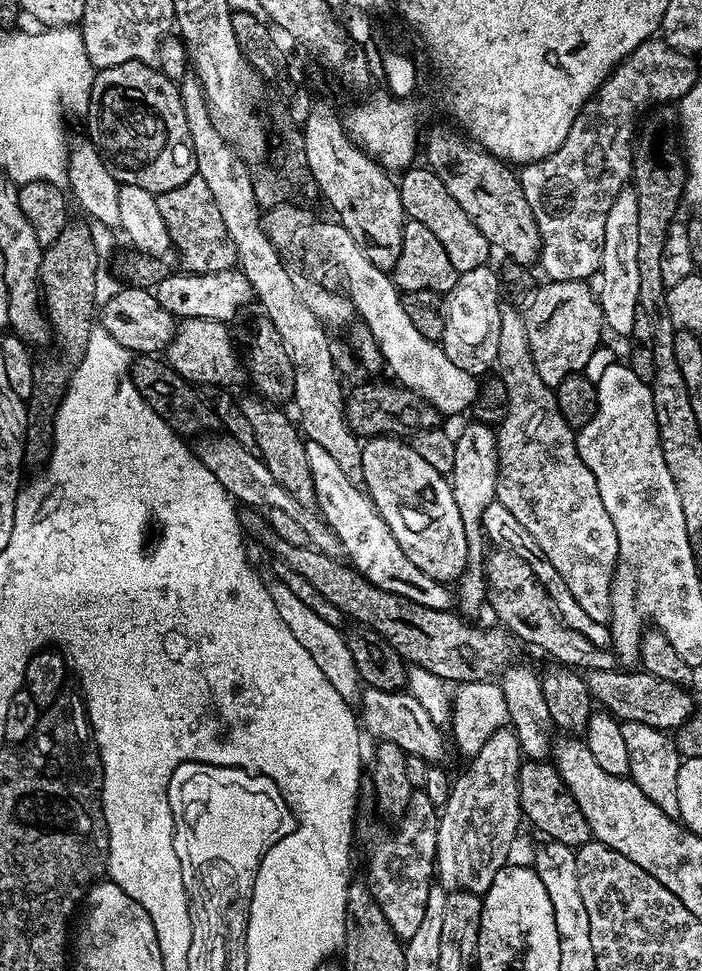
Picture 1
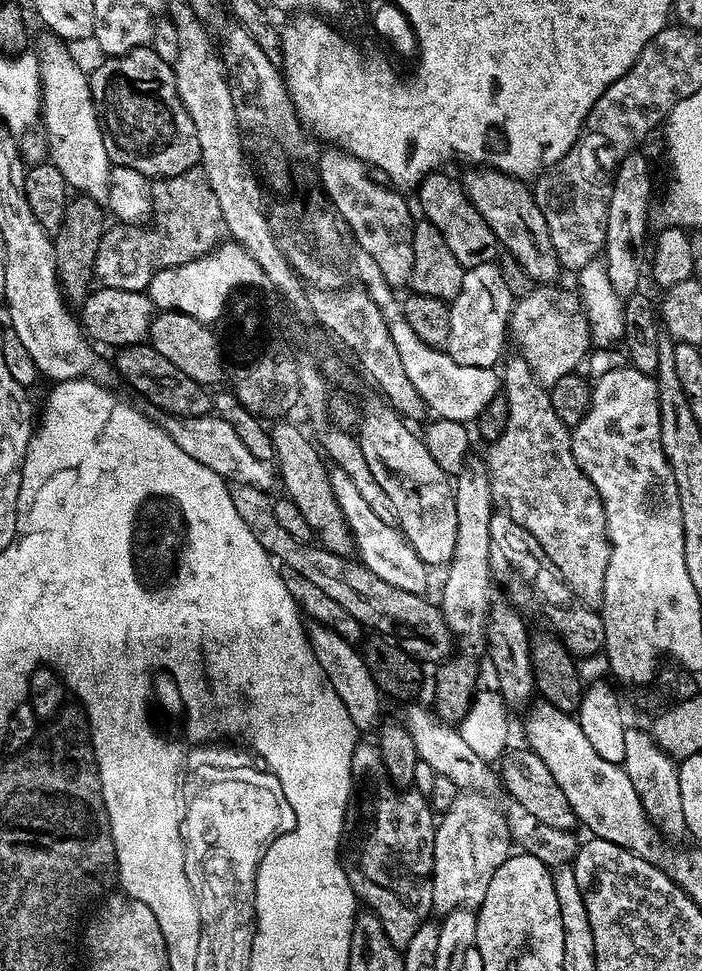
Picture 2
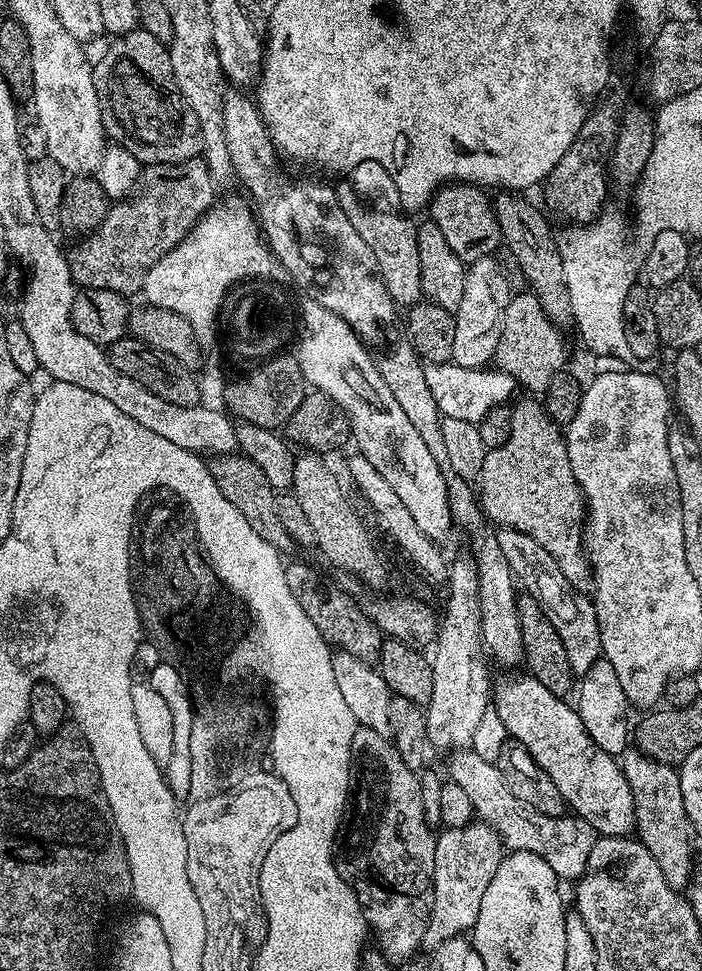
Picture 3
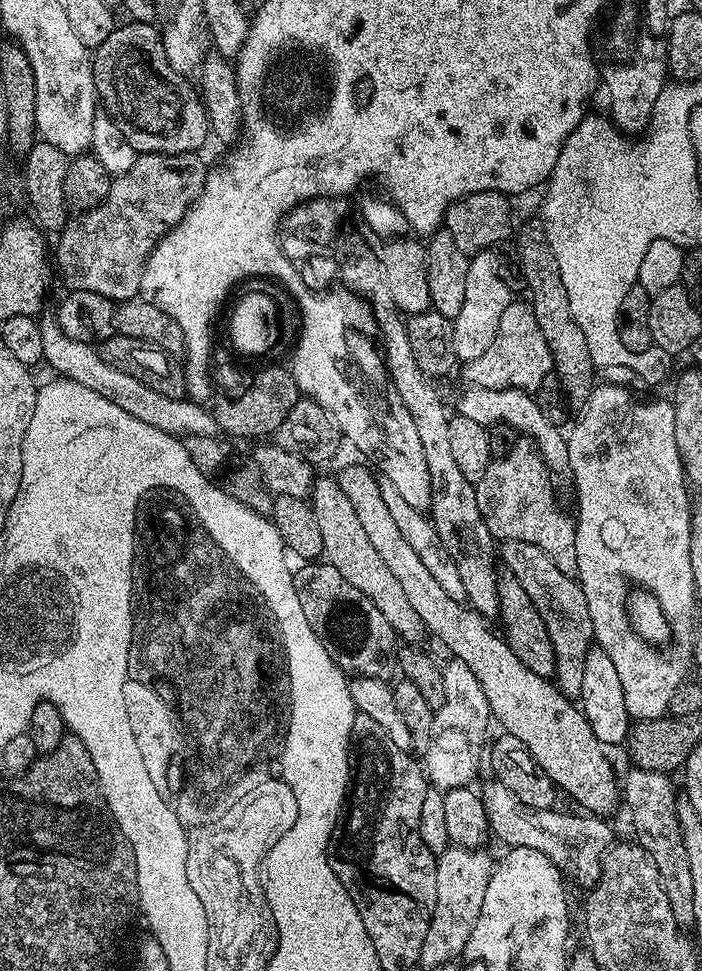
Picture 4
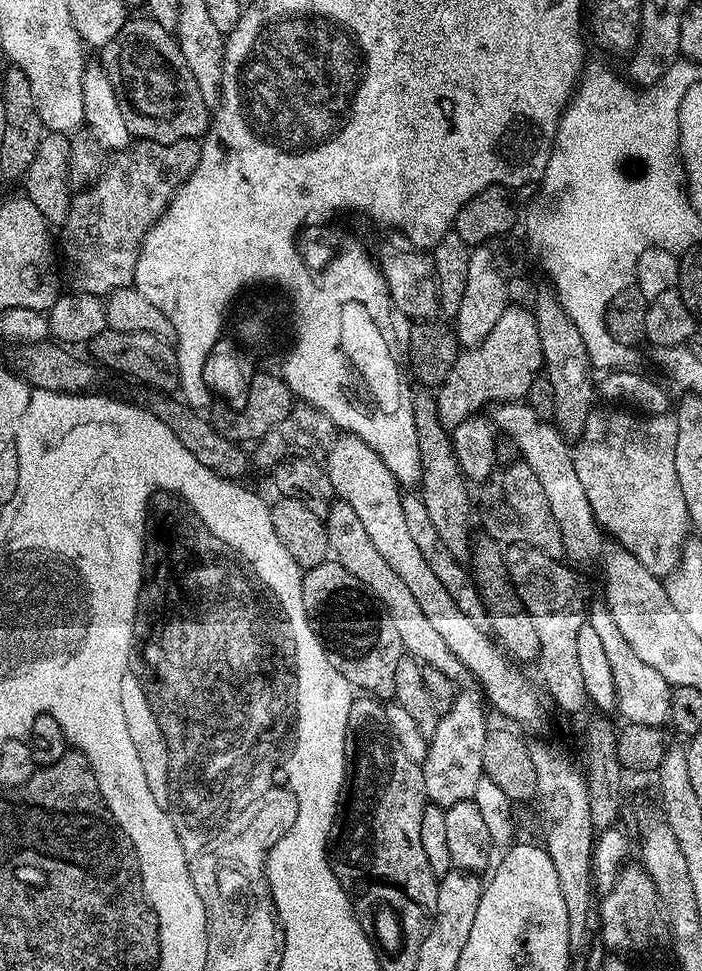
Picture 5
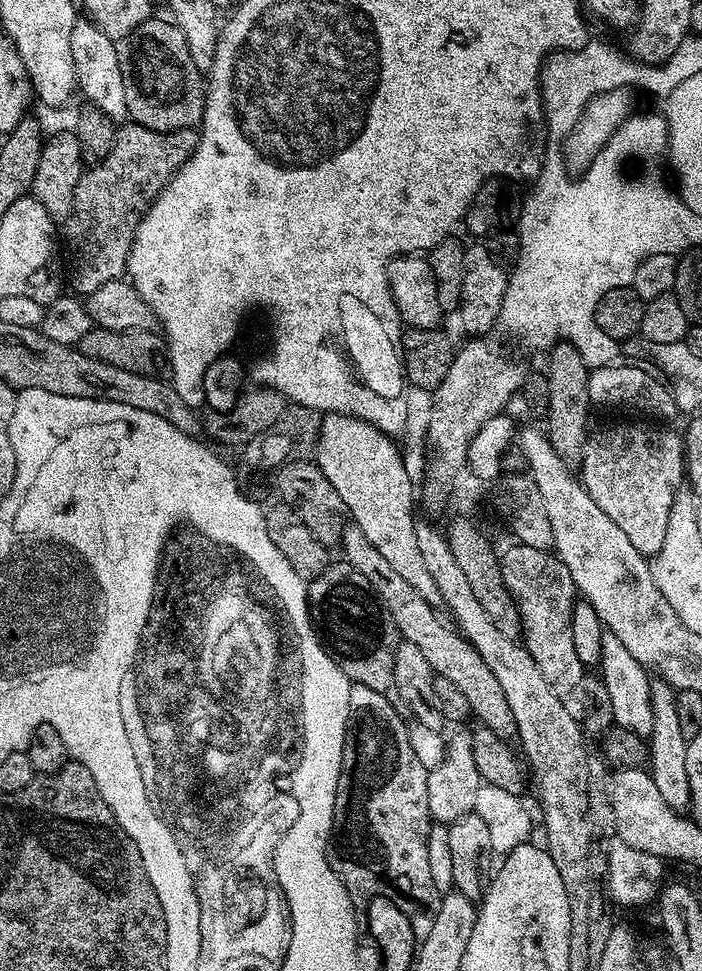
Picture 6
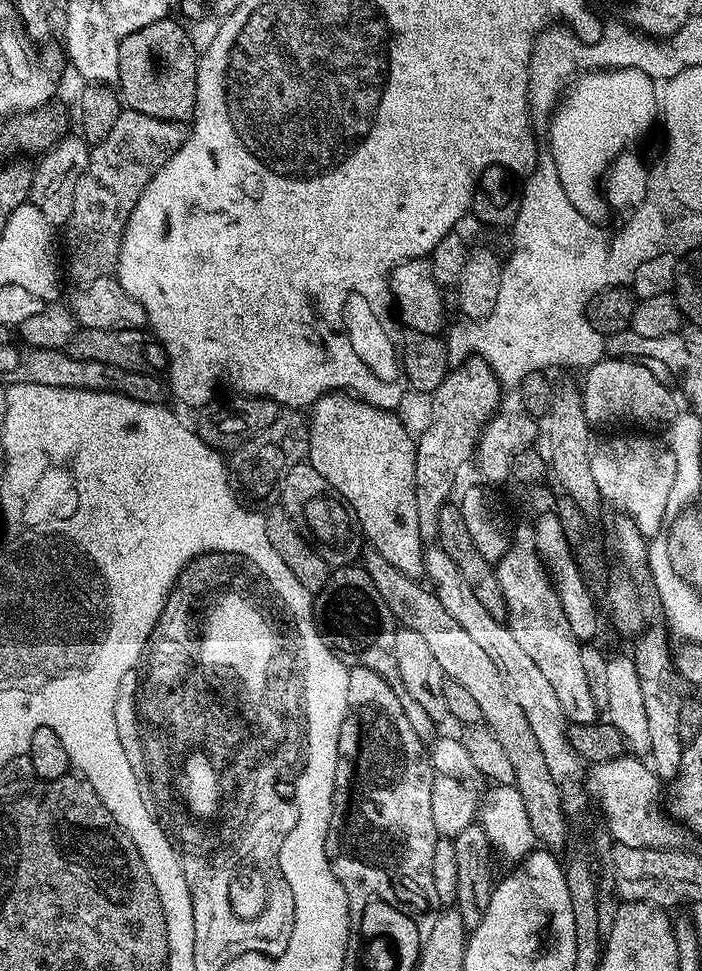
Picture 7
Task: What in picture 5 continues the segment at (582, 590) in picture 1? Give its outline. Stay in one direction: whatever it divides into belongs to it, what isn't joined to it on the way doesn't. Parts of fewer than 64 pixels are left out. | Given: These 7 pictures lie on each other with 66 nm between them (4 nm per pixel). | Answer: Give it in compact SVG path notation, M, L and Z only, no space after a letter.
M517 462L497 467L487 480L483 481L478 496L478 524L483 535L494 538L501 546L521 544L534 550L542 550L550 558L560 560L564 556L562 530L550 514L550 502L546 502L546 490L538 482L538 474L527 462Z

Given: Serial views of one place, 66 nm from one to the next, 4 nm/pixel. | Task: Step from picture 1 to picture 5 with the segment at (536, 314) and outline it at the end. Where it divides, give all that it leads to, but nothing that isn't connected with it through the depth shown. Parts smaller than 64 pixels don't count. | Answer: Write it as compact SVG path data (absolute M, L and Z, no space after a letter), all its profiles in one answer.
M509 306L498 318L498 326L486 334L481 344L475 344L473 348L464 348L459 358L450 366L450 374L446 374L444 381L435 389L434 399L436 401L436 413L438 418L446 426L461 424L463 420L473 419L476 412L483 404L491 405L493 402L520 402L525 399L530 390L530 382L541 375L544 367L542 358L542 342L538 338L538 326L535 315L524 308Z

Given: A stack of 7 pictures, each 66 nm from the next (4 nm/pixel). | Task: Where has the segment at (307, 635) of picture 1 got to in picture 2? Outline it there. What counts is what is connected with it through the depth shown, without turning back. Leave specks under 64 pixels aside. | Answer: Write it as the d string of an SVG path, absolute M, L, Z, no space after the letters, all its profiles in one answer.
M312 626L307 629L308 645L314 650L314 658L318 658L318 666L326 674L330 686L334 686L334 694L342 698L342 706L346 706L346 714L350 714L350 722L361 732L368 732L377 727L380 716L380 699L382 693L376 680L370 678L370 670L366 666L361 649L355 643L342 638L330 628Z

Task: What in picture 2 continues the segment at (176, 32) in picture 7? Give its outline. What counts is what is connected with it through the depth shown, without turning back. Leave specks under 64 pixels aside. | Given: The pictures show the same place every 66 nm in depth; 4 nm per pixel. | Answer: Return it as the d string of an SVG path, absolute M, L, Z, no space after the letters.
M150 46L135 48L121 56L109 56L101 61L90 72L92 101L96 104L96 113L100 115L100 123L115 159L123 167L138 170L138 174L149 178L182 174L197 167L200 162L198 130L194 130L194 122L190 122L190 114L186 114L186 106L182 106L182 98L178 98L175 67L164 62Z

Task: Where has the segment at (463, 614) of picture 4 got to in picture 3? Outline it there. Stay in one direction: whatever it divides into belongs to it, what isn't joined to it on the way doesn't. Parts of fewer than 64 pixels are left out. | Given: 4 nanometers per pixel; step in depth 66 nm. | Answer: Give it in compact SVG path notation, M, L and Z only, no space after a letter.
M531 674L523 675L517 680L504 680L497 688L495 685L494 695L490 700L491 707L501 718L507 735L515 743L521 744L530 754L530 758L534 758L534 762L538 762L538 766L542 766L542 770L550 774L550 782L558 786L558 794L562 794L565 805L581 820L586 821L597 834L628 836L636 827L636 819L630 794L630 782L626 782L620 764L613 756L606 754L606 750L602 750L602 746L598 746L594 738L590 738L590 734L586 734L586 726L582 726L582 718L565 697L550 694L550 690L546 690L546 686L542 686L542 682L538 682L538 678L534 678Z

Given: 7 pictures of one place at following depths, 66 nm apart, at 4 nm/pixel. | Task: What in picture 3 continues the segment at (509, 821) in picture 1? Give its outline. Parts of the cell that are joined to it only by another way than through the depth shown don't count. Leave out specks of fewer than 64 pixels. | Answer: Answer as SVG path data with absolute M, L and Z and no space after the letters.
M473 822L461 828L444 828L441 833L434 846L433 902L423 940L423 947L428 950L455 936L471 933L478 910L482 910L482 894L486 894L494 870L498 870L506 855L504 844L489 824Z

